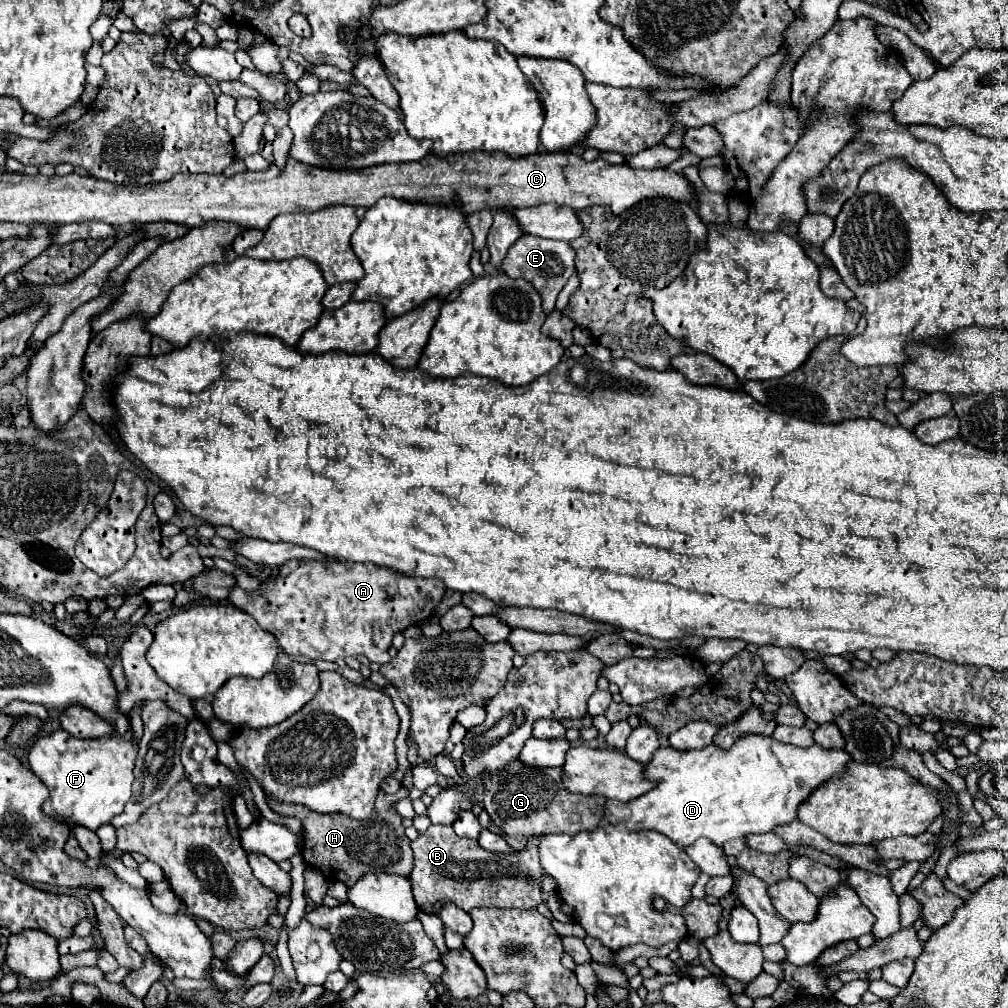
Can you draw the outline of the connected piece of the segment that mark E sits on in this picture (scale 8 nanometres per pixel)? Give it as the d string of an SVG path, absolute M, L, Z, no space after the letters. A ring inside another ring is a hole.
M531 234L521 236L507 252L505 260L501 262L501 270L511 278L525 278L529 280L543 298L543 308L549 314L555 308L555 300L561 288L567 284L569 276L575 274L575 250L569 242L553 242L547 238L537 238Z

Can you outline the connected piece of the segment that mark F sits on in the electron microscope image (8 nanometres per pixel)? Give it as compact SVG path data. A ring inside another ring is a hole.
M133 728L123 736L111 732L99 740L81 740L65 730L55 730L31 744L27 760L31 772L39 776L49 790L43 810L69 826L81 824L89 830L97 830L101 824L107 824L113 816L121 814L123 806L129 802L133 794L135 756L137 746L133 742Z

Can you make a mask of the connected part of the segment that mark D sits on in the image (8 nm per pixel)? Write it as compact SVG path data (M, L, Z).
M743 734L729 750L715 744L689 752L679 752L671 746L659 748L653 754L653 760L645 766L645 776L649 776L649 780L659 780L659 784L631 802L609 802L605 808L605 822L619 824L625 818L625 826L629 830L657 830L683 848L691 846L697 838L709 838L721 846L727 840L773 832L777 826L791 824L797 818L797 808L801 802L805 802L823 782L843 774L849 760L851 756L845 750L825 750L819 744L797 748L793 744L781 744L779 740L773 740L773 736L761 734Z

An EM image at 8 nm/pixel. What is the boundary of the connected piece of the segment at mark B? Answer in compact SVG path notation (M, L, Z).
M429 826L419 834L413 848L413 870L409 880L413 884L415 904L425 914L437 914L445 904L455 904L465 912L473 908L519 908L531 910L543 902L541 882L545 872L537 856L537 840L541 836L529 836L525 848L515 856L483 850L477 840L459 838L453 826Z

